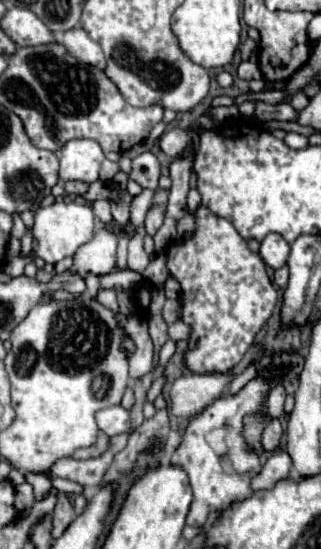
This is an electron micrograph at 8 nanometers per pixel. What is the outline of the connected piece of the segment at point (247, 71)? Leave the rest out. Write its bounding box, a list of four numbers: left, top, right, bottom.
[238,62,262,80]

